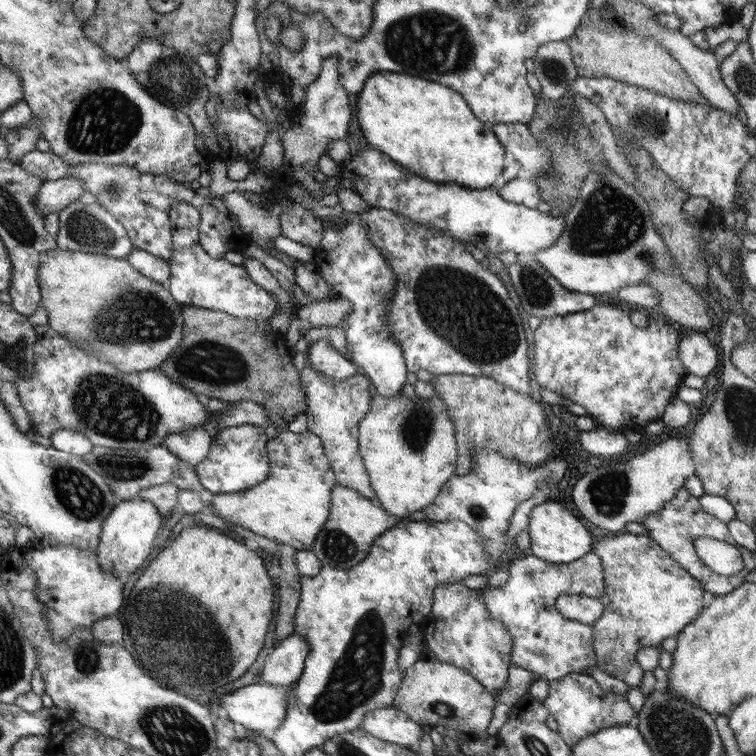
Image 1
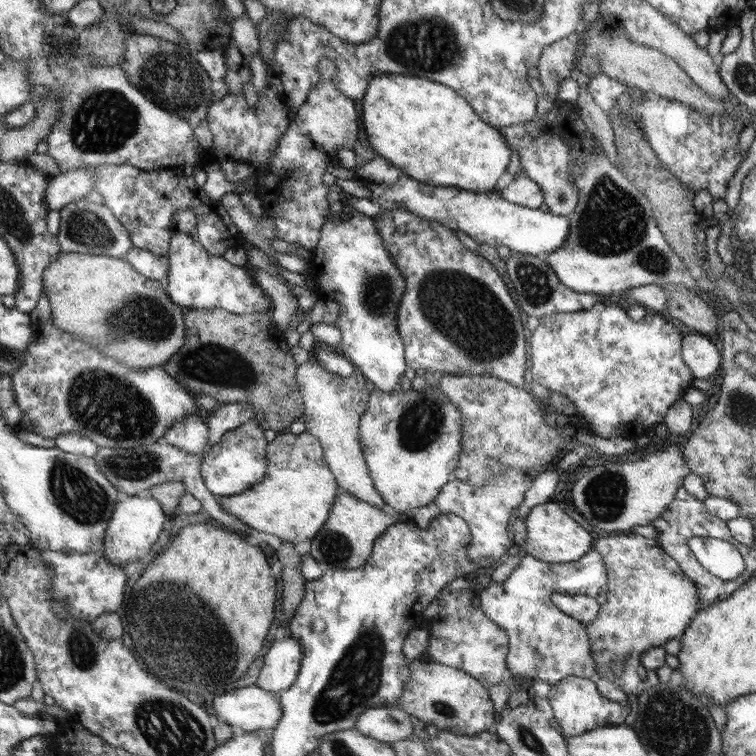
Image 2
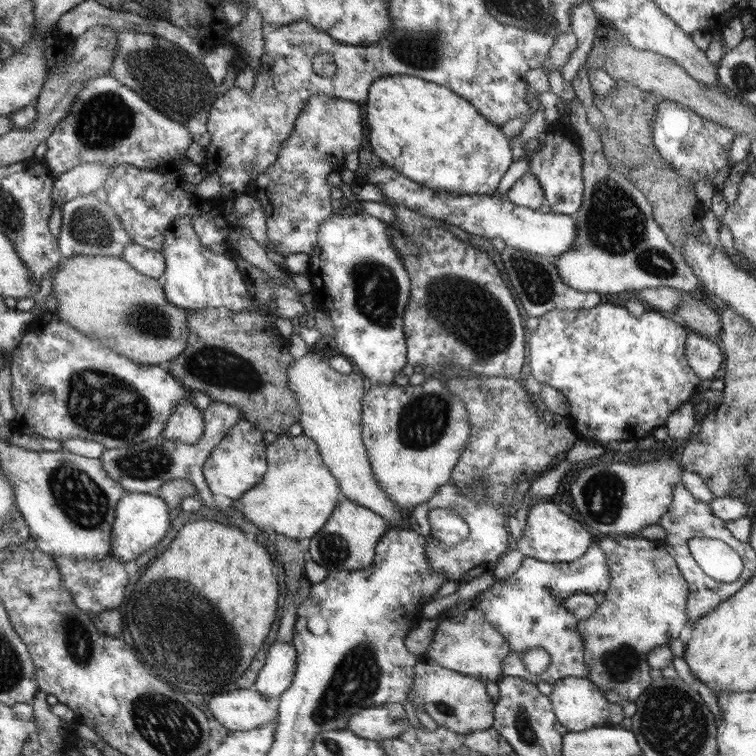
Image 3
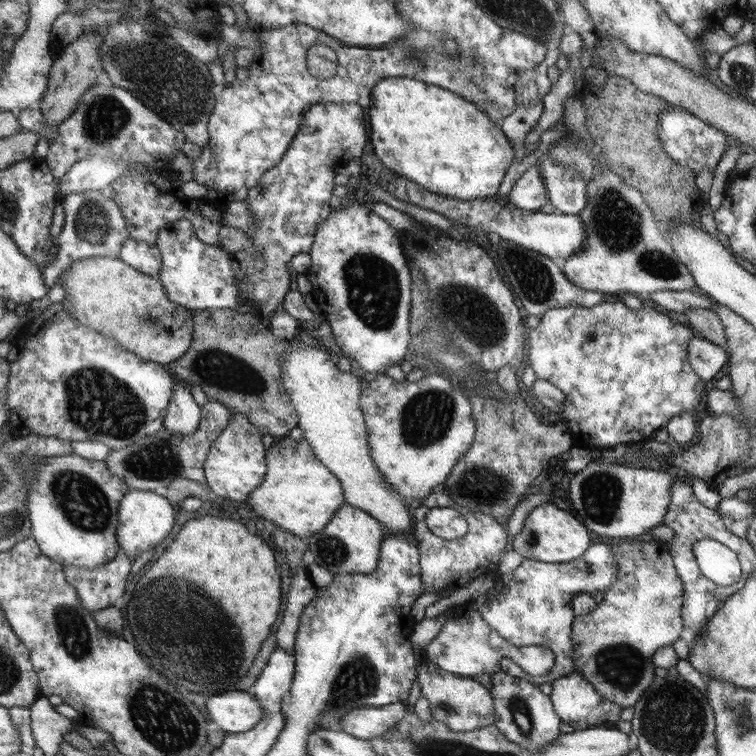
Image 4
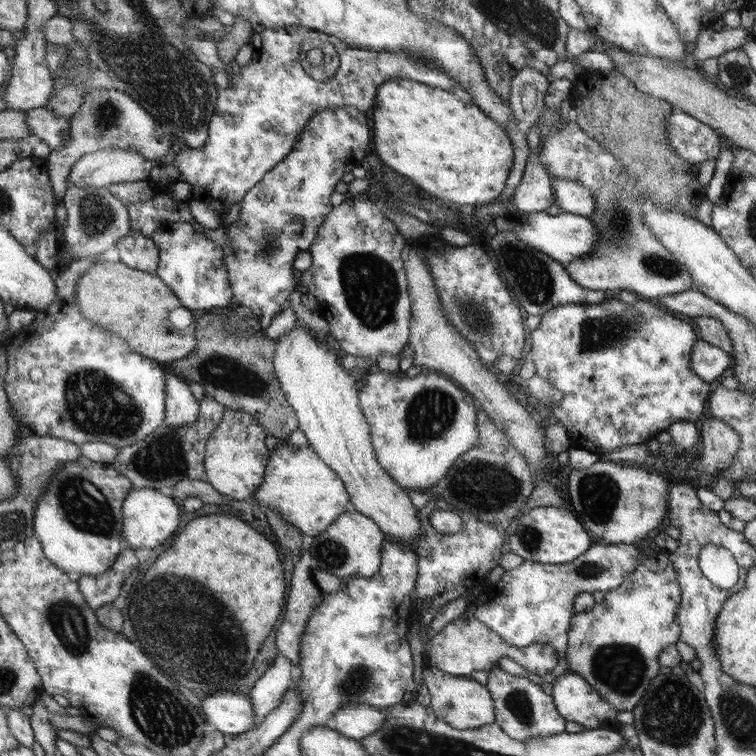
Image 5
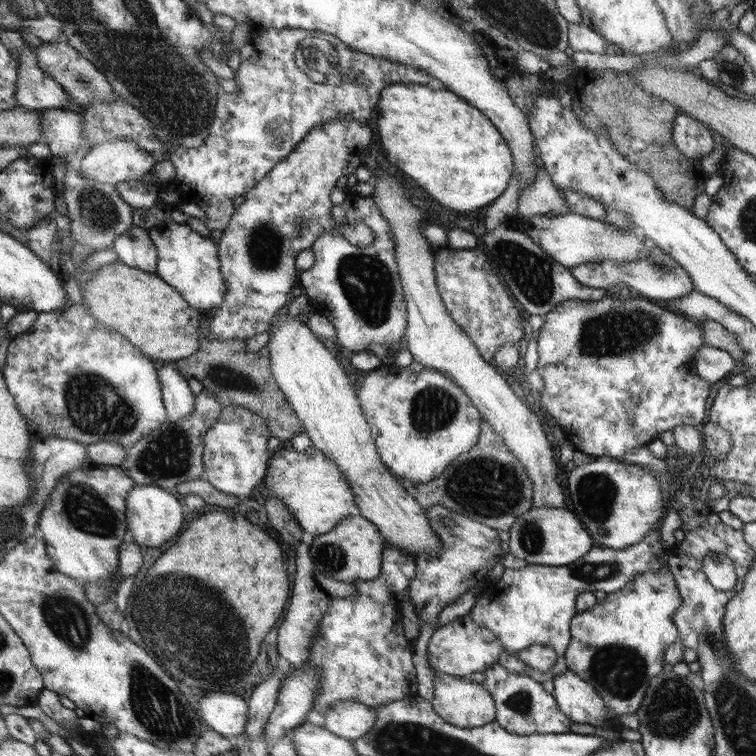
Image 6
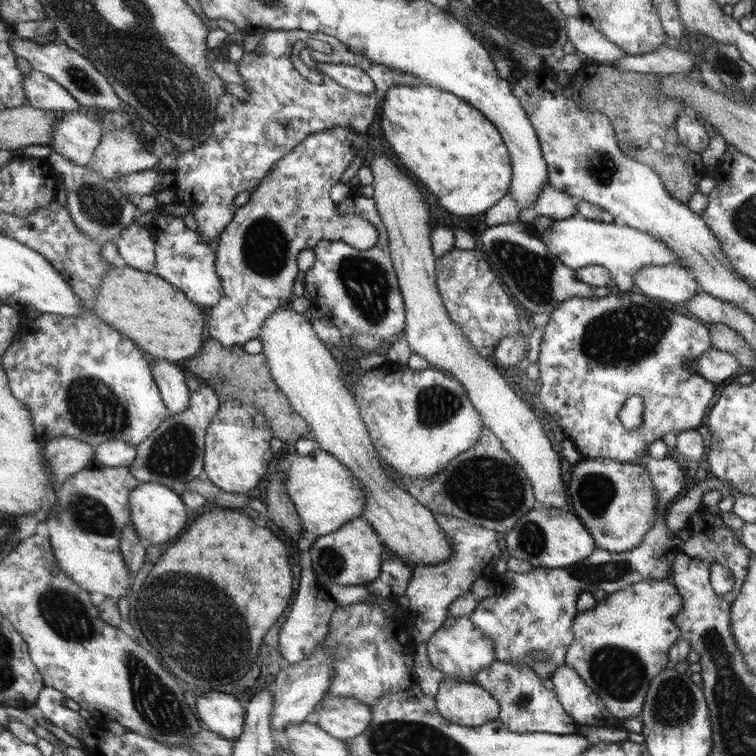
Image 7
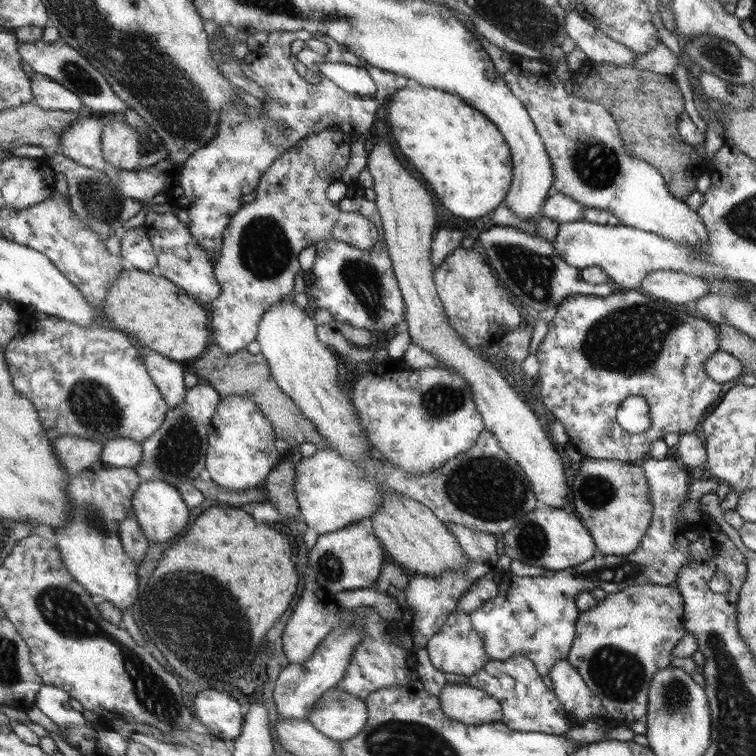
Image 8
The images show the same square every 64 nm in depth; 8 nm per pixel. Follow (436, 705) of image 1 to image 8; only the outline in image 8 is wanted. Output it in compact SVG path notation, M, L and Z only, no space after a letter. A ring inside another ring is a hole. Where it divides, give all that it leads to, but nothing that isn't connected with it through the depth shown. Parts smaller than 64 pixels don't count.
M468 683L446 684L439 696L444 713L462 724L483 725L503 719L500 702Z

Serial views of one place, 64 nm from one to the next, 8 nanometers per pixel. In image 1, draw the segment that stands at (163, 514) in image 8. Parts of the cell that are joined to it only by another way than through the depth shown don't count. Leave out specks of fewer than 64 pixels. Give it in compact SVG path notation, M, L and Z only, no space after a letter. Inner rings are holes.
M141 498L120 501L107 516L98 548L94 550L102 572L109 572L122 578L124 574L136 572L148 560L160 526L162 526L162 518L155 504Z

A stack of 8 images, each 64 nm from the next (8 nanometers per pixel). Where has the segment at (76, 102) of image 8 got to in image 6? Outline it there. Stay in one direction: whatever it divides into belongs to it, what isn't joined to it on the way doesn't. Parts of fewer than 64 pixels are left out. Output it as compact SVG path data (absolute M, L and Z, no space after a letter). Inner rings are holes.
M32 51L19 54L19 79L15 101L18 107L43 111L69 107L68 93L43 68Z

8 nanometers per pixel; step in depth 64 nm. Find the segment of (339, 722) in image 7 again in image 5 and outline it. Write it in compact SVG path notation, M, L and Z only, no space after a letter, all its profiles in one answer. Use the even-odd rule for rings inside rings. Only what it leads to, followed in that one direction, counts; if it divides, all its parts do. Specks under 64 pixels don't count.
M348 705L336 711L336 716L328 722L330 728L352 740L360 741L380 731L388 717L387 708L378 709L366 705Z

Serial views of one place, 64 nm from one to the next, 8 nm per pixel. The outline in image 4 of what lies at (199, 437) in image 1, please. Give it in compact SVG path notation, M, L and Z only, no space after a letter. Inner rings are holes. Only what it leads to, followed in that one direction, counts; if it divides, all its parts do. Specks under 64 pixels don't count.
M176 379L176 391L168 408L163 427L171 434L193 434L199 430L203 407L198 406L190 393L191 387Z

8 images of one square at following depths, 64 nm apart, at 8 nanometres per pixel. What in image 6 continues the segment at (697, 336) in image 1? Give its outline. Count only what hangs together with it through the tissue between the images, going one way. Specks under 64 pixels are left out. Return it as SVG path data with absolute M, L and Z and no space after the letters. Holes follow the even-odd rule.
M704 343L695 356L696 373L704 380L721 384L734 374L736 359L729 353Z

